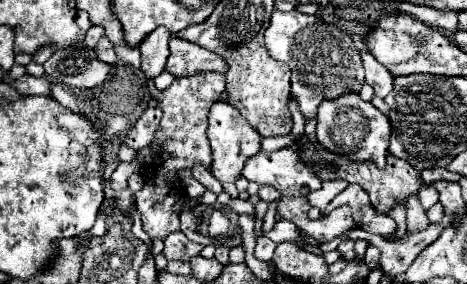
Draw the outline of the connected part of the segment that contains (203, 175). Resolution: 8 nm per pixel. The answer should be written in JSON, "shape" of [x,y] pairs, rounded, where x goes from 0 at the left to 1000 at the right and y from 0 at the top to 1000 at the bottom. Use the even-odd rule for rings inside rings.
{"shape":[[[420,585],[420,592],[411,592],[411,620],[428,641],[428,648],[437,648],[450,676],[458,676],[458,683],[471,683],[480,662],[475,662],[475,648],[450,613],[450,599],[445,592],[437,592],[437,585]]]}

